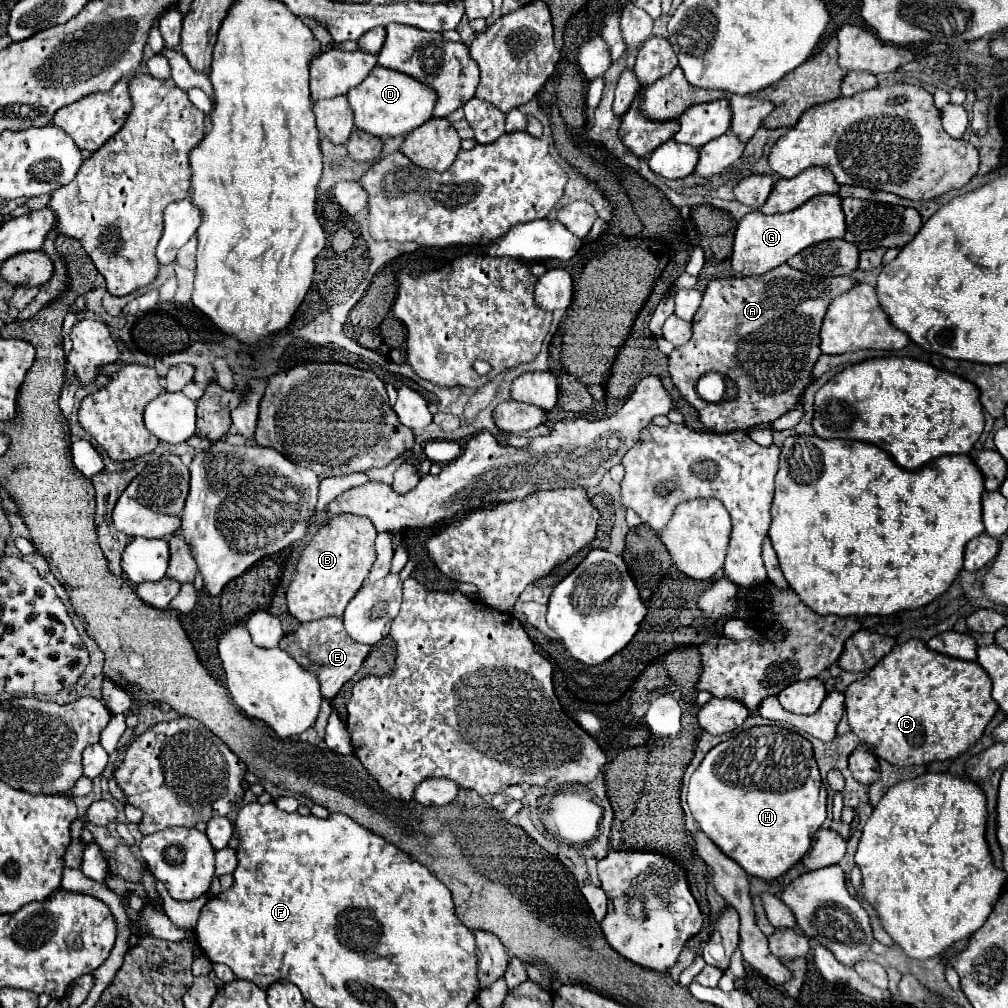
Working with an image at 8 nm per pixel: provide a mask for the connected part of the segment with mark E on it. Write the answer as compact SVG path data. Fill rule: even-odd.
M324 617L318 621L302 623L298 631L294 631L292 635L284 635L284 639L280 641L280 647L290 651L290 655L300 665L310 669L320 679L320 689L326 699L332 699L342 689L342 685L360 669L364 657L370 651L368 645L356 643L354 639L350 639L340 617Z

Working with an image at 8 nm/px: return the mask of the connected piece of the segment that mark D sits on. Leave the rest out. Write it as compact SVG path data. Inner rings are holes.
M376 65L370 71L370 75L364 79L364 83L360 83L360 87L354 87L352 91L348 91L346 97L354 113L354 127L370 135L376 135L380 139L404 135L420 127L432 117L432 109L436 105L436 95L432 89L424 87L422 83L418 83L416 79L404 73L398 73L380 65Z

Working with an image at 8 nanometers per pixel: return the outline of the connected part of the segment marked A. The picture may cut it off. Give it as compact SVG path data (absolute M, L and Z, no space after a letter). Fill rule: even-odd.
M778 265L772 271L758 277L732 277L714 279L704 291L700 309L692 321L692 337L688 343L674 347L668 357L668 367L674 385L700 413L700 421L718 433L724 431L748 431L762 423L774 423L788 413L802 397L810 383L810 373L820 357L820 325L832 299L856 285L850 277L810 277L790 265ZM706 373L720 373L736 385L734 399L722 399L720 403L706 403L696 393L696 383Z

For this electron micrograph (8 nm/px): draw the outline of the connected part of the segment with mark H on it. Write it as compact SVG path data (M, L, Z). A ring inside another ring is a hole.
M752 727L736 733L724 743L728 749L722 751L722 743L716 745L690 777L688 807L706 837L748 875L764 881L778 879L804 857L814 833L826 819L826 787L820 779L812 745L796 731L784 727Z

